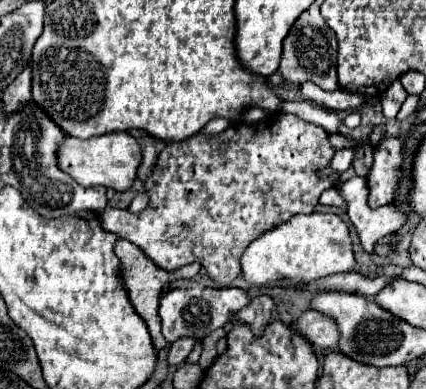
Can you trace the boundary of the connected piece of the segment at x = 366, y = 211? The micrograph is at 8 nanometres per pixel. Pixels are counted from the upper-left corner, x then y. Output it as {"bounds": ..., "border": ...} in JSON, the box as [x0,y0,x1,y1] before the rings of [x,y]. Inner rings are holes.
{"bounds":[337,175,405,253],"border":[[[355,175],[347,181],[343,181],[337,187],[337,191],[347,205],[347,215],[351,219],[351,223],[355,225],[361,245],[367,253],[373,253],[373,247],[377,241],[395,233],[405,223],[403,211],[399,211],[391,205],[385,205],[379,209],[369,207],[369,203],[367,203],[369,189],[367,189],[367,179],[363,179],[363,177]]]}

